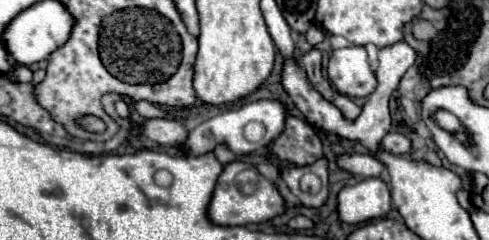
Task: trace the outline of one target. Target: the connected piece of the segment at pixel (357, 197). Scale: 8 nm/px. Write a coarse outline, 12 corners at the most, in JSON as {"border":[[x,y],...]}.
{"border":[[368,178],[338,192],[346,224],[382,218],[390,190]]}

